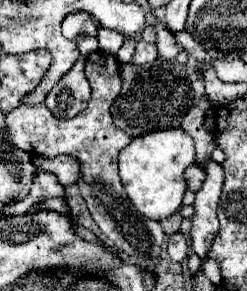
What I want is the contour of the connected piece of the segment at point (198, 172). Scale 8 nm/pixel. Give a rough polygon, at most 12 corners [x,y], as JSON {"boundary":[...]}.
{"boundary":[[200,164],[184,172],[188,188],[198,192],[206,180],[206,172]]}

